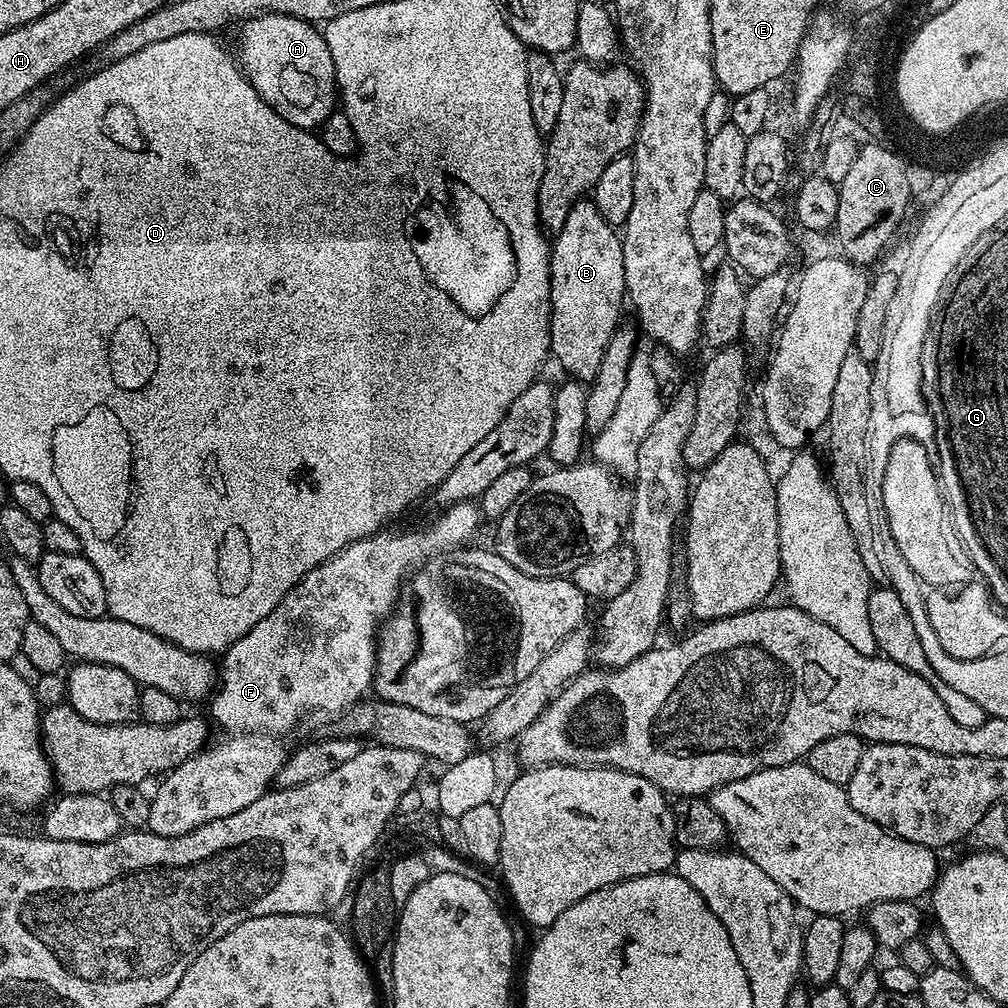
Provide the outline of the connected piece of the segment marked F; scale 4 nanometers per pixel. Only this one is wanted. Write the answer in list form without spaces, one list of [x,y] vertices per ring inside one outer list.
[[[471,501],[449,504],[441,512],[444,513],[434,517],[425,528],[381,530],[346,546],[303,576],[258,626],[229,643],[222,656],[224,665],[218,668],[218,683],[210,696],[211,723],[220,724],[224,737],[217,744],[209,743],[159,781],[156,796],[151,797],[147,831],[159,836],[181,836],[206,822],[230,818],[230,814],[246,810],[250,802],[258,802],[258,798],[269,791],[278,770],[282,770],[290,755],[289,749],[284,749],[284,739],[307,716],[315,712],[340,714],[365,699],[364,691],[367,688],[369,691],[374,684],[378,625],[382,618],[392,615],[402,585],[429,554],[461,547],[471,541],[468,539],[480,523],[479,509]]]

